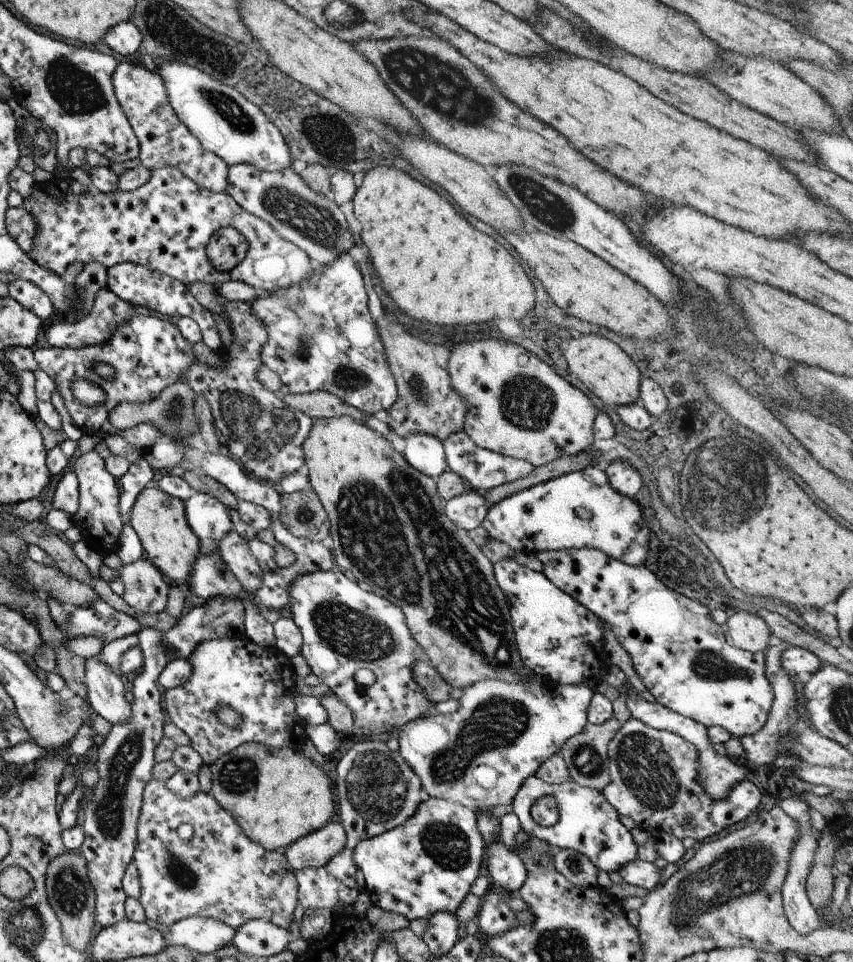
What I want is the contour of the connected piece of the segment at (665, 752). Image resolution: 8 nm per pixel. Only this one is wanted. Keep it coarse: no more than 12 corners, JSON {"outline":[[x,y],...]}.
{"outline":[[629,717],[601,791],[650,834],[703,840],[762,808],[747,779],[710,799],[697,749]]}

